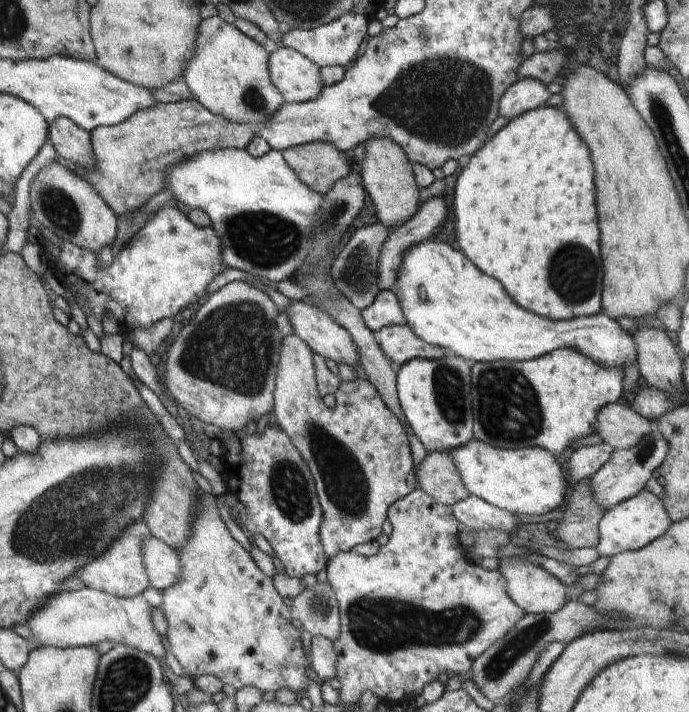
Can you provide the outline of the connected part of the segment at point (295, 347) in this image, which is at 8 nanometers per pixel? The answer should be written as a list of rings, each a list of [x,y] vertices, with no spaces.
[[[298,335],[283,338],[273,392],[273,413],[276,424],[290,437],[313,476],[316,496],[322,509],[321,543],[329,559],[337,552],[352,551],[358,544],[376,541],[383,534],[382,526],[388,518],[389,506],[418,486],[409,438],[396,415],[384,404],[376,387],[369,380],[358,377],[353,382],[341,382],[334,394],[334,408],[331,409],[324,404],[317,389],[313,354],[313,350]]]

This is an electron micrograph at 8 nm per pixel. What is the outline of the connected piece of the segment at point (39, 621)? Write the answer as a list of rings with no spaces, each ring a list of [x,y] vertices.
[[[86,587],[79,591],[56,593],[33,614],[33,618],[29,619],[26,625],[33,634],[31,641],[41,644],[42,647],[95,647],[108,640],[114,645],[126,645],[141,650],[160,661],[161,670],[171,685],[172,692],[184,695],[188,691],[198,689],[193,679],[189,676],[177,676],[166,664],[166,651],[160,641],[162,635],[154,628],[152,611],[152,605],[144,599],[142,593],[124,598]]]

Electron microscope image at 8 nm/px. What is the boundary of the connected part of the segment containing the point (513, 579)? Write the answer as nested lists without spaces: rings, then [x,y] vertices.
[[[502,557],[498,570],[506,579],[506,590],[510,598],[521,606],[526,615],[554,614],[568,602],[567,586],[542,567],[521,561],[518,557]]]

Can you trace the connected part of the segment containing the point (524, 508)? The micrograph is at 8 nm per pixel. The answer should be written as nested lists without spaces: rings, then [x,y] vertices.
[[[472,439],[468,444],[447,452],[459,468],[470,495],[517,514],[546,514],[563,508],[570,492],[565,471],[557,456],[540,447],[499,449]]]

